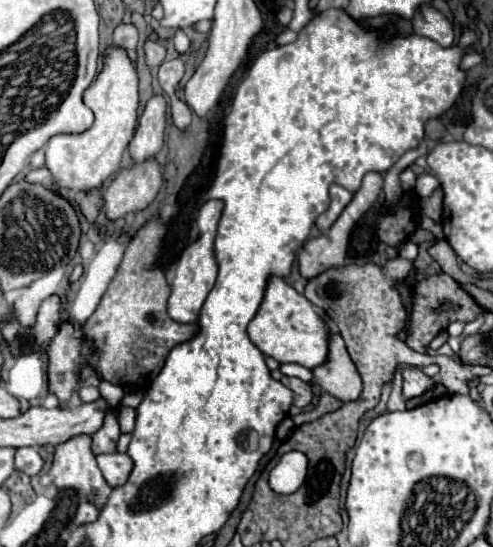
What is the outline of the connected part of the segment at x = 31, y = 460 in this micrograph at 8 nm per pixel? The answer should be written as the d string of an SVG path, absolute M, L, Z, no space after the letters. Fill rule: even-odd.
M20 447L16 451L16 469L34 475L42 469L42 457L36 447Z

